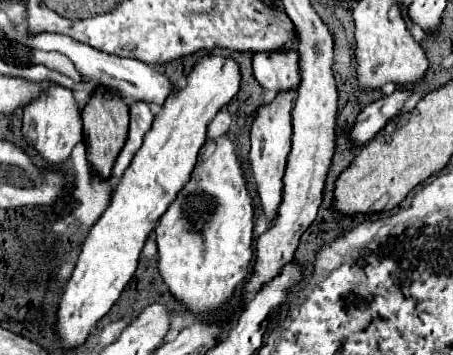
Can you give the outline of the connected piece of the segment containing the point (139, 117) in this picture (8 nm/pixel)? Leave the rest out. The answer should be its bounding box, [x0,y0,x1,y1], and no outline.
[113,102,155,178]

